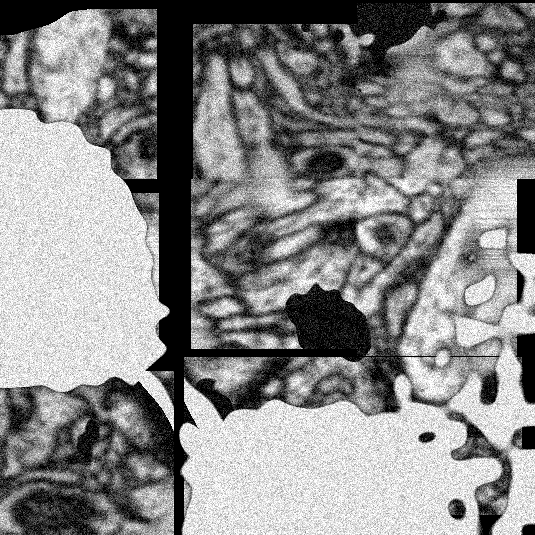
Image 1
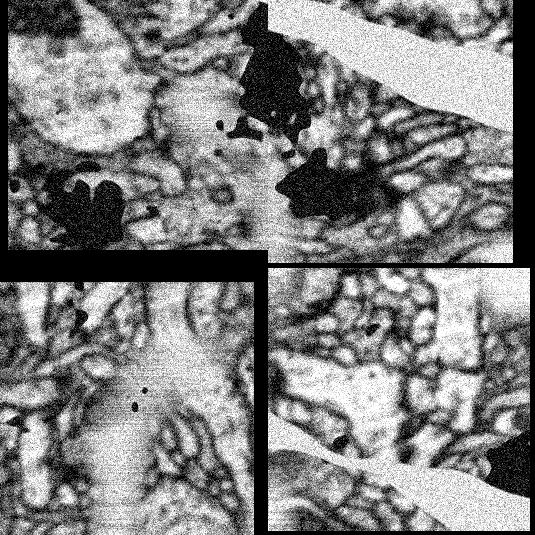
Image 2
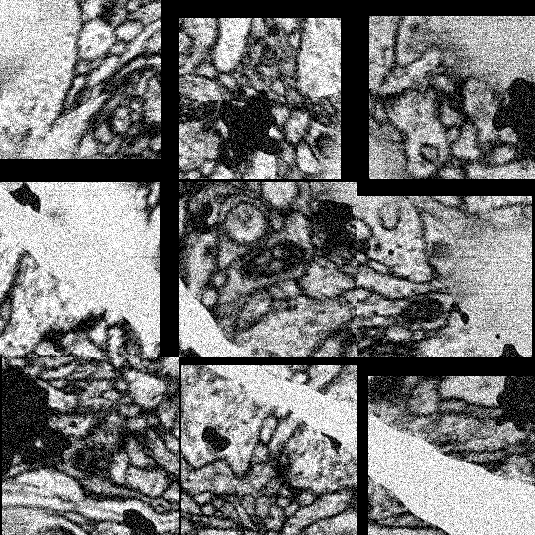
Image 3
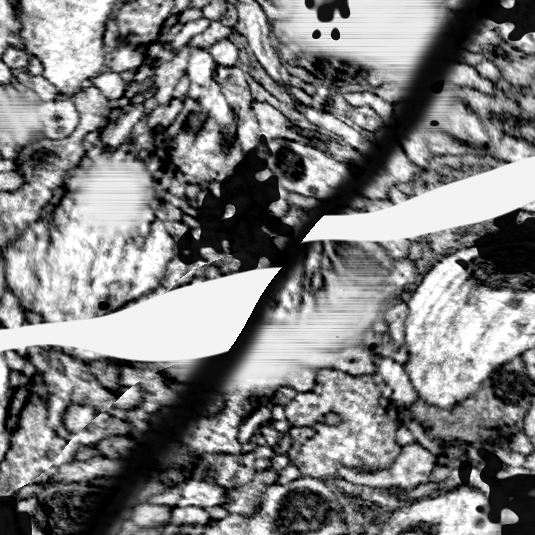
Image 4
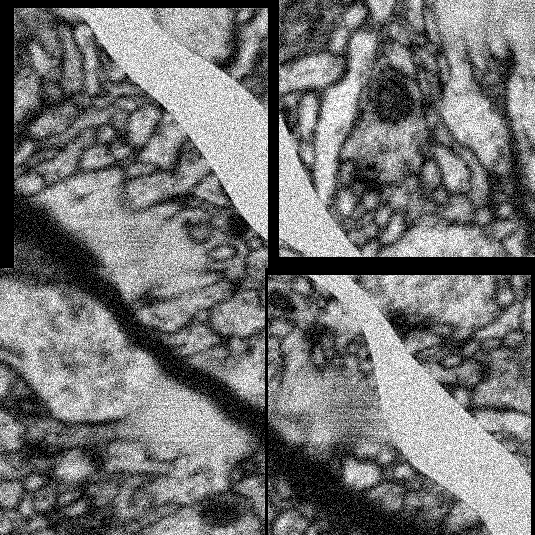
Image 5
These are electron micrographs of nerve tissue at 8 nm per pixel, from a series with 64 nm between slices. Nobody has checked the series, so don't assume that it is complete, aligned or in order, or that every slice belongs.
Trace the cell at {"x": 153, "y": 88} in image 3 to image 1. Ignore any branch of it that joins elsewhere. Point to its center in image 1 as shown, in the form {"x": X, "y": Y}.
{"x": 142, "y": 166}

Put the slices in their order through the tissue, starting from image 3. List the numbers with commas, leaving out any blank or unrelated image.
3, 2, 5, 1, 4

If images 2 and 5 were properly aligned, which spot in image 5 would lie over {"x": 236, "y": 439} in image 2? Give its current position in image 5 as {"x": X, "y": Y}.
{"x": 509, "y": 169}

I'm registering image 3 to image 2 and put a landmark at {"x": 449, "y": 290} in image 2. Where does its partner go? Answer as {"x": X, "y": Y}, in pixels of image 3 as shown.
{"x": 336, "y": 22}

